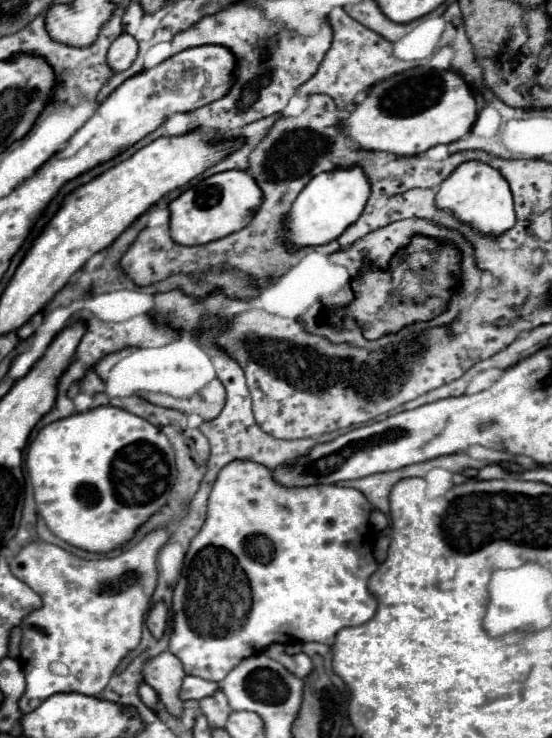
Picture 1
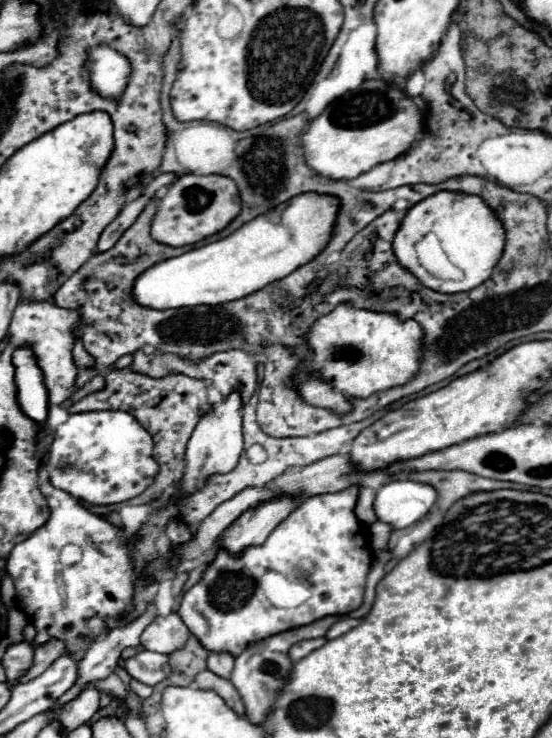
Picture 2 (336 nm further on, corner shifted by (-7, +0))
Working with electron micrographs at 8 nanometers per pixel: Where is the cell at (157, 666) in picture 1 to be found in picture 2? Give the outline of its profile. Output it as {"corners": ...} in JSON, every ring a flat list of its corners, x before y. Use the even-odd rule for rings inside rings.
{"corners":[[179,613,159,615,153,623,145,627,141,633,141,647,157,653,173,653,181,649,189,639,189,629,179,617]]}

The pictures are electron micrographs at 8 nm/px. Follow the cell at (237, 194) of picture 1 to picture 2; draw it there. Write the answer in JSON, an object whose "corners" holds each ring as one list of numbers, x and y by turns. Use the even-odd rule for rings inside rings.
{"corners":[[181,175,169,185,151,221,151,237,171,247,193,245,225,229,241,211,241,199,233,179,223,175]]}

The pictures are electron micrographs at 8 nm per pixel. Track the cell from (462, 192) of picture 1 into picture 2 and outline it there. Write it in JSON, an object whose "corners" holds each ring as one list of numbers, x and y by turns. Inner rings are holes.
{"corners":[[441,191,437,195,427,197,425,201,413,205,405,219,401,221,395,239,393,239,393,253,401,267,405,267,409,273,413,273,425,287,439,291,439,293,461,293,475,289,483,281,489,279,493,267,497,265,497,259,501,257,505,245,505,229,501,227,501,221,489,207,485,207,483,199,477,199,477,195,461,195,453,191],[427,233,435,233,441,241,441,247,445,249,449,261,463,271,461,281,443,281,433,275,429,275,423,265,419,263,415,255,415,243,423,239]]}

